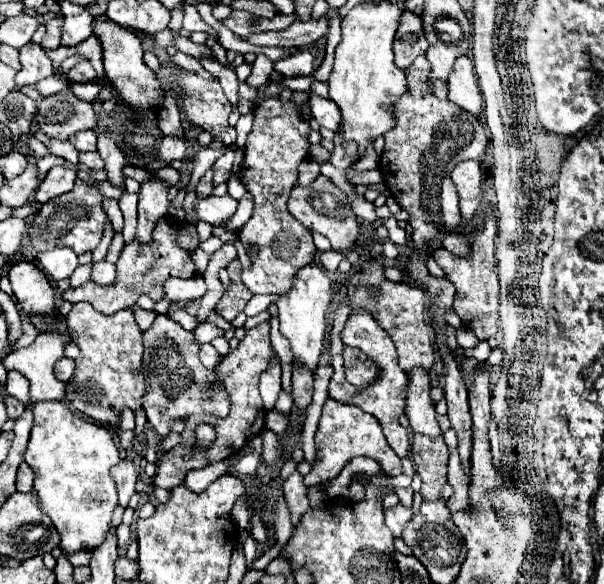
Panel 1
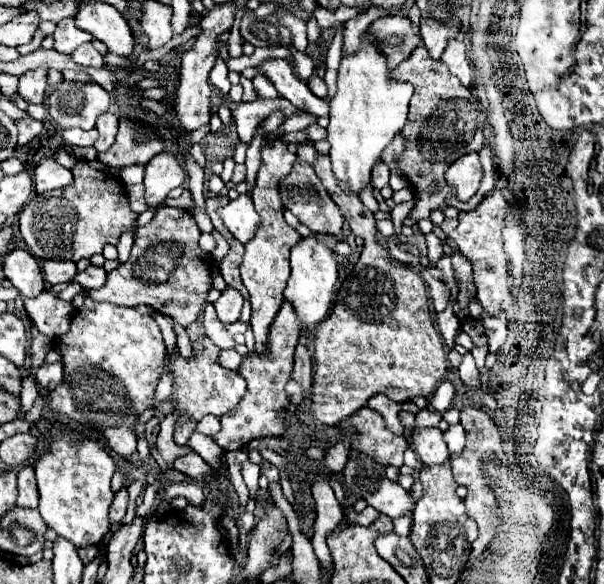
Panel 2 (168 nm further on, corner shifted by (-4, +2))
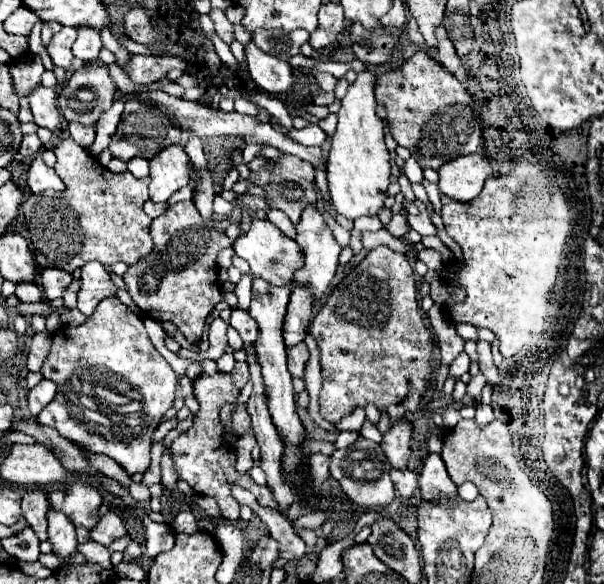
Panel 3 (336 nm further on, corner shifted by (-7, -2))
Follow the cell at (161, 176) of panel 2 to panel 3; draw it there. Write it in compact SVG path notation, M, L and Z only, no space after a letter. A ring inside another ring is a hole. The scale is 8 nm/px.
M168 146L150 160L150 200L166 202L190 180L190 158L182 146Z

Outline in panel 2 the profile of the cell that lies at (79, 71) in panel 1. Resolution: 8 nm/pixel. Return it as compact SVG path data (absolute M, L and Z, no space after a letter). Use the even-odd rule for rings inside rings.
M87 42L87 44L83 44L83 46L79 46L73 54L71 54L71 58L79 64L79 66L93 66L93 68L101 68L105 62L103 62L103 56L93 48L93 44L91 42Z

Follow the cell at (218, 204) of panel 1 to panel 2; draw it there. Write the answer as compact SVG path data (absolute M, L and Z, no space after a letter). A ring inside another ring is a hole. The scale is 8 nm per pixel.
M241 194L237 200L231 200L227 206L219 208L219 216L225 222L225 228L241 242L247 244L257 228L259 228L259 214L253 208L253 202L247 194Z

